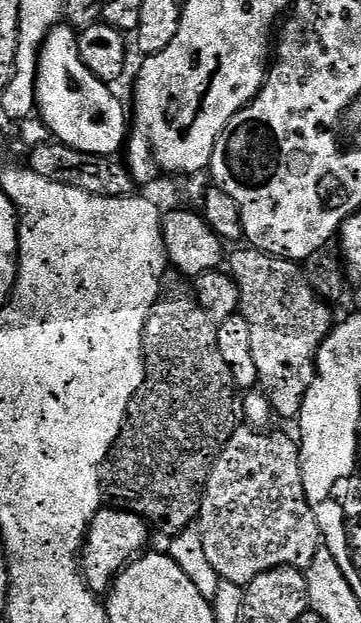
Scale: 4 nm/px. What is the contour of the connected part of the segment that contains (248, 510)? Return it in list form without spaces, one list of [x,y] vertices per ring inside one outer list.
[[[236,426],[233,437],[223,447],[209,473],[207,488],[201,501],[197,530],[205,557],[224,584],[246,585],[261,573],[278,567],[308,568],[321,551],[321,536],[313,509],[307,500],[308,484],[303,481],[299,444],[294,438],[272,429]]]

